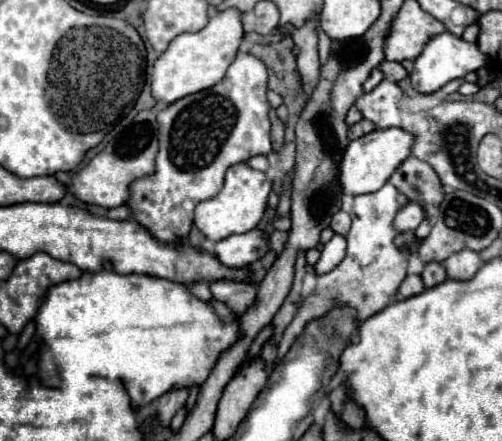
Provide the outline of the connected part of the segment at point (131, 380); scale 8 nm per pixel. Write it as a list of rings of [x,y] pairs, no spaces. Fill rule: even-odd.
[[[106,265],[98,273],[84,273],[80,279],[50,287],[36,315],[36,331],[42,343],[40,379],[58,387],[62,373],[88,373],[90,377],[122,379],[134,407],[144,407],[170,389],[192,387],[206,381],[218,355],[240,337],[238,321],[222,325],[220,317],[206,303],[196,299],[186,285],[150,275],[120,275]]]

